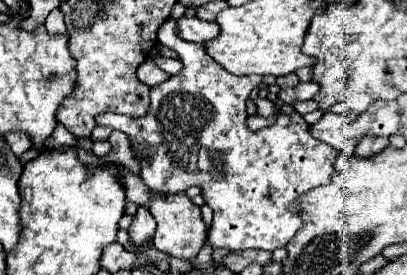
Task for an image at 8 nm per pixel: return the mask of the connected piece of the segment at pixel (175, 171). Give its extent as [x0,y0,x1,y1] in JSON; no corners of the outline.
[97,18,337,250]

